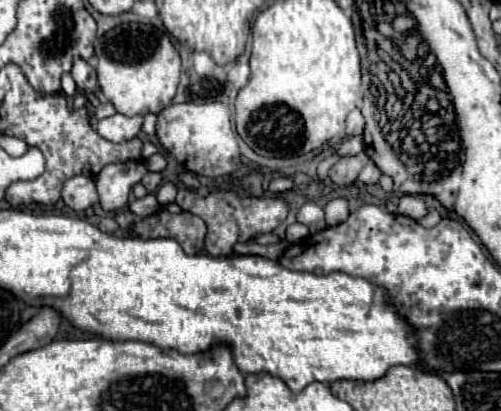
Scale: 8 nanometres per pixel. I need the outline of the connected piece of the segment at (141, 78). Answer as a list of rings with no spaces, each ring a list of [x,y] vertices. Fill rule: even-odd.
[[[121,24],[95,42],[95,56],[99,88],[119,114],[157,114],[171,104],[179,86],[181,60],[167,32],[151,24]]]

